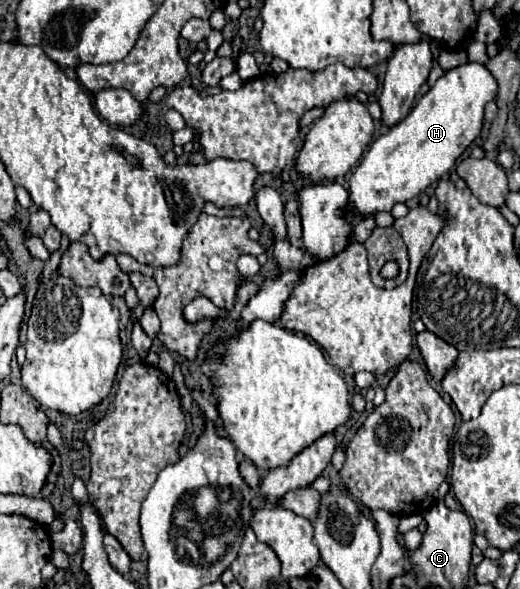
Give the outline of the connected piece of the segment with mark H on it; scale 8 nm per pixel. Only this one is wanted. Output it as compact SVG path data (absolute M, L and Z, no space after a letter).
M468 62L446 70L418 100L410 114L368 148L350 178L350 212L376 216L380 210L392 210L396 202L406 202L418 196L442 178L480 134L484 106L496 98L496 92L498 82L486 64Z

